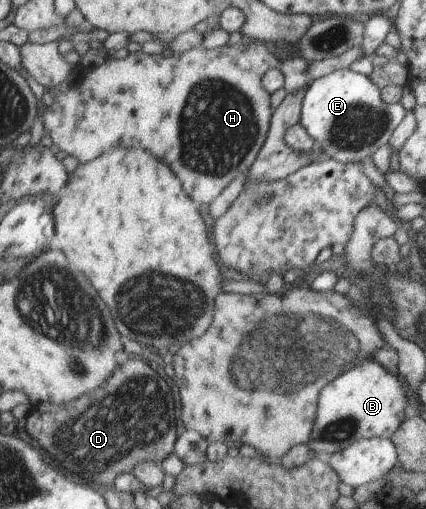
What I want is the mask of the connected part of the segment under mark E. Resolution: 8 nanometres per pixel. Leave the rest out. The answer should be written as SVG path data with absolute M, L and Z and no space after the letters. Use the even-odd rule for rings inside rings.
M342 68L321 78L315 79L308 87L301 111L301 124L308 133L318 141L323 149L324 158L334 158L344 163L362 162L362 159L374 155L380 147L384 147L396 127L402 123L406 109L402 103L389 104L382 98L382 90L372 81L370 76Z

